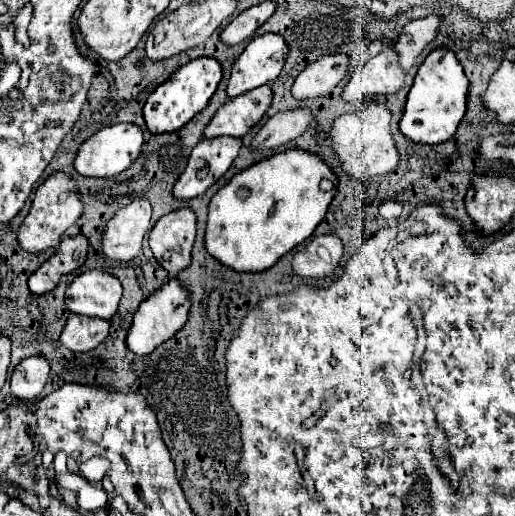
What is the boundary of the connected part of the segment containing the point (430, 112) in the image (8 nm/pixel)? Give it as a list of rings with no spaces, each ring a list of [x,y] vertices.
[[[432,50],[414,76],[414,84],[408,92],[404,114],[400,120],[400,132],[418,144],[440,144],[446,142],[458,128],[466,114],[468,78],[452,50]]]

